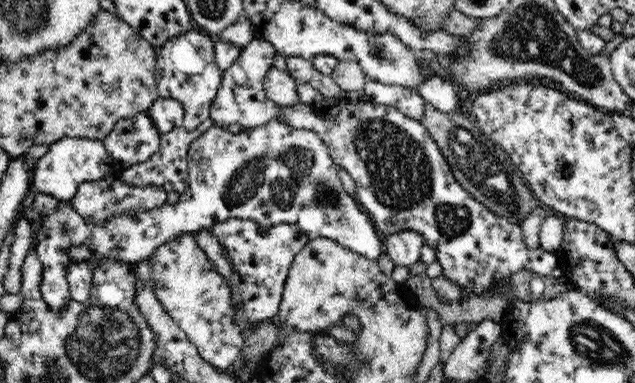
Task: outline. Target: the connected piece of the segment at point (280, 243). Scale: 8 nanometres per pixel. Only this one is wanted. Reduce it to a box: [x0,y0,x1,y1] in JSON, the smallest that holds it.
[210,219,310,335]

